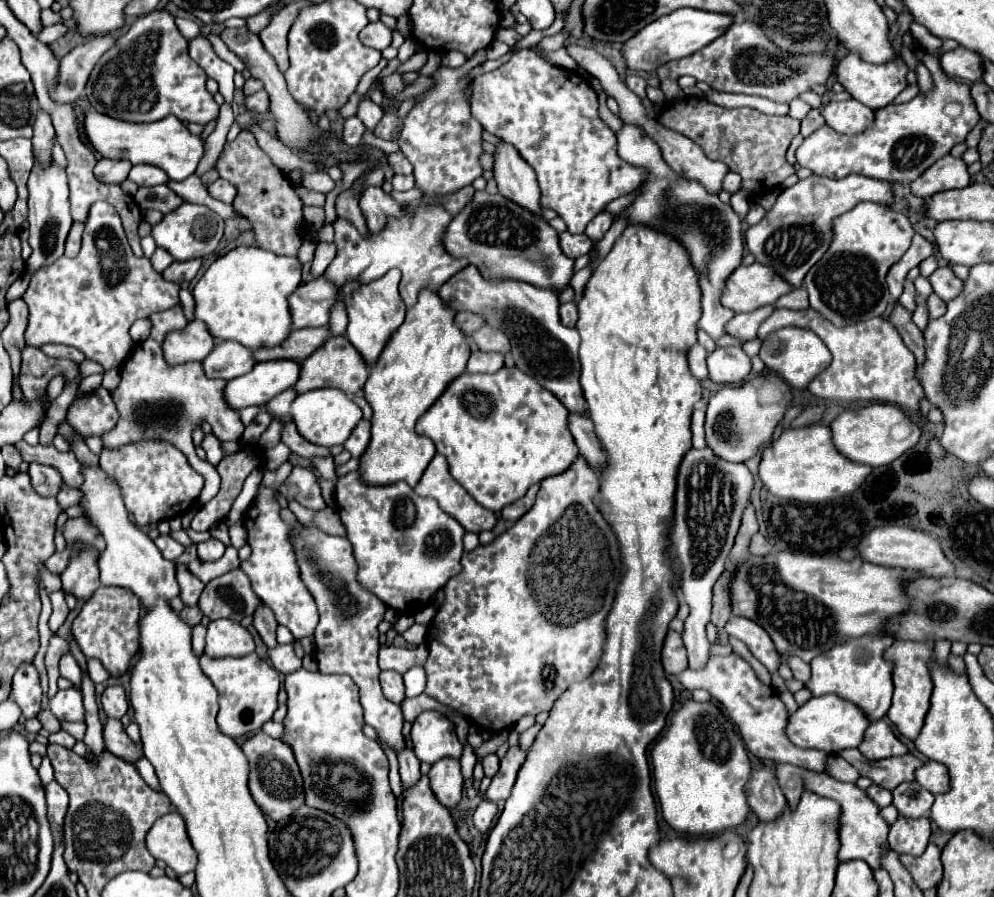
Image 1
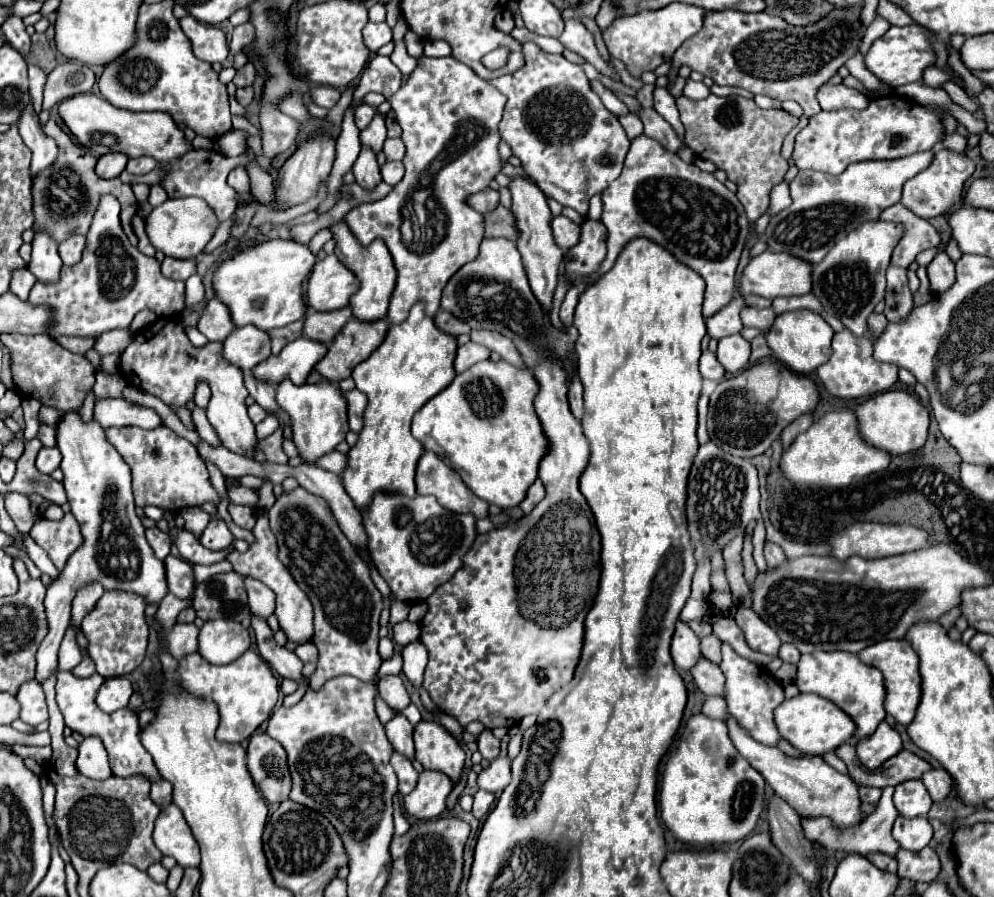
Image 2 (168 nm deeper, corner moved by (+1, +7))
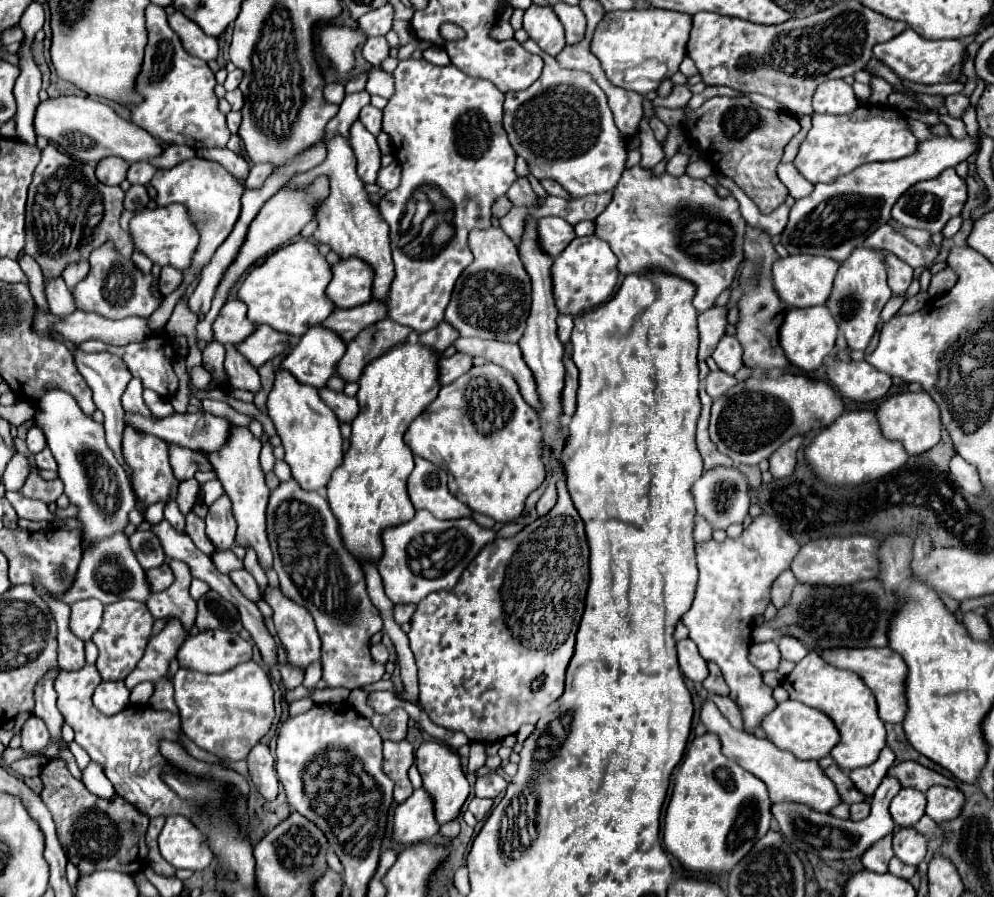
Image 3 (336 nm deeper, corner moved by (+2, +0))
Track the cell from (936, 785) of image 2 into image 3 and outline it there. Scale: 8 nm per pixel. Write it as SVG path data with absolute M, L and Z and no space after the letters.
M933 787L929 789L927 793L927 807L925 807L925 813L937 821L937 823L943 823L943 821L951 821L955 819L963 805L965 805L965 797L959 789L949 789L949 787Z

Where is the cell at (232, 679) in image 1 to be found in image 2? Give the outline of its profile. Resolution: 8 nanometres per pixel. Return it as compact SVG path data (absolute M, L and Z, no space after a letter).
M252 650L224 666L210 664L200 654L188 654L180 662L178 674L188 692L210 698L218 704L220 726L216 730L216 738L222 742L244 742L250 738L252 732L270 718L278 700L278 680L272 668Z

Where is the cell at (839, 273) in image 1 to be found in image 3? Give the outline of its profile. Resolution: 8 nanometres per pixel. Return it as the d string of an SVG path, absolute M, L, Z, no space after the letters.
M857 247L849 259L841 263L841 269L835 277L835 285L831 291L831 297L827 301L827 307L831 315L837 319L839 329L843 331L847 345L851 349L865 349L877 329L877 323L881 321L879 313L885 307L885 303L891 297L891 289L887 285L887 273L885 273L885 261L881 261L881 251L869 249L869 247Z

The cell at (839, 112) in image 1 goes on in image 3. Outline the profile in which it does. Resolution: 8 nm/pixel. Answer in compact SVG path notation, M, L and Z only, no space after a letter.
M831 79L823 81L815 95L813 95L813 109L815 113L849 113L857 109L857 97L853 93L853 87L847 85L843 79Z

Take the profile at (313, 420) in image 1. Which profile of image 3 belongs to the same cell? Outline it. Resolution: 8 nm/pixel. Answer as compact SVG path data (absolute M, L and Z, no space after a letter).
M283 367L275 371L275 381L267 395L267 413L283 441L285 461L291 467L293 479L305 491L323 491L331 479L331 473L343 461L343 439L335 413L321 401L315 387L301 385Z

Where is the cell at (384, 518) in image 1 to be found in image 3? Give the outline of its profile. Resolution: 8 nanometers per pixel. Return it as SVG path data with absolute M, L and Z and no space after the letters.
M417 511L413 521L383 531L385 553L377 565L387 597L393 603L419 603L427 593L453 589L463 569L477 553L495 541L495 531L477 525L473 519L441 521L429 511Z

